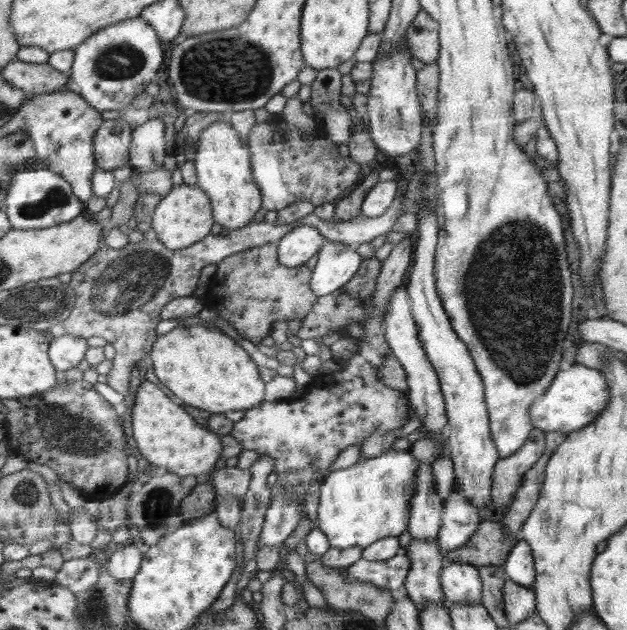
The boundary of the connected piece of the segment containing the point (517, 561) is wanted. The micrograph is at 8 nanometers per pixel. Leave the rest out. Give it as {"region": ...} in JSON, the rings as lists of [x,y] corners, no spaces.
{"region":[[[520,538],[516,542],[503,567],[507,580],[512,580],[524,588],[533,588],[537,576],[536,558],[533,556],[530,545],[524,539]]]}

